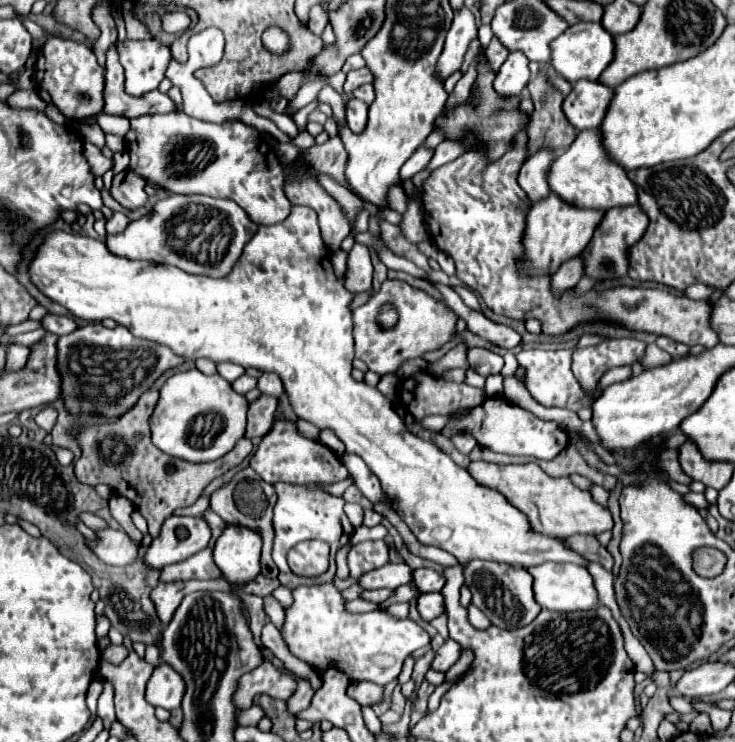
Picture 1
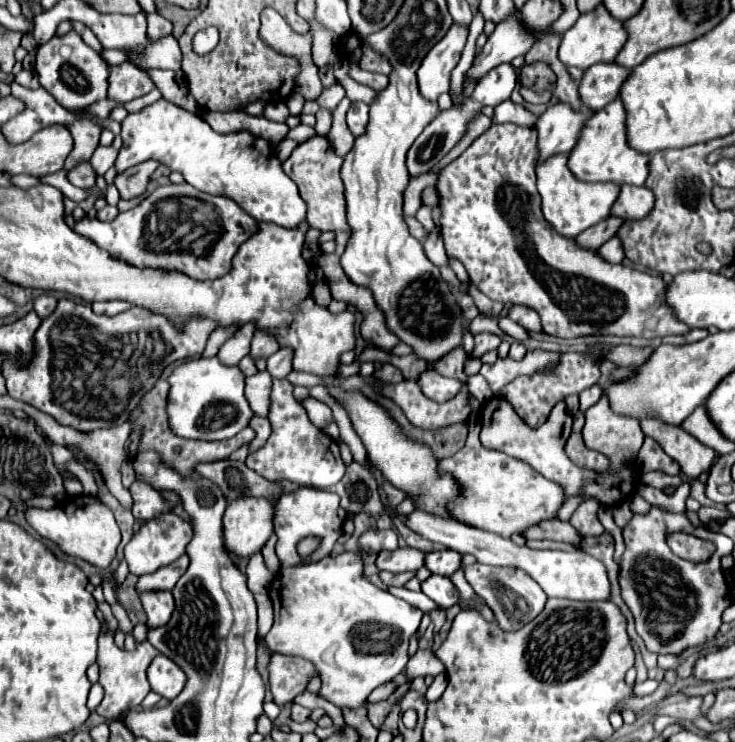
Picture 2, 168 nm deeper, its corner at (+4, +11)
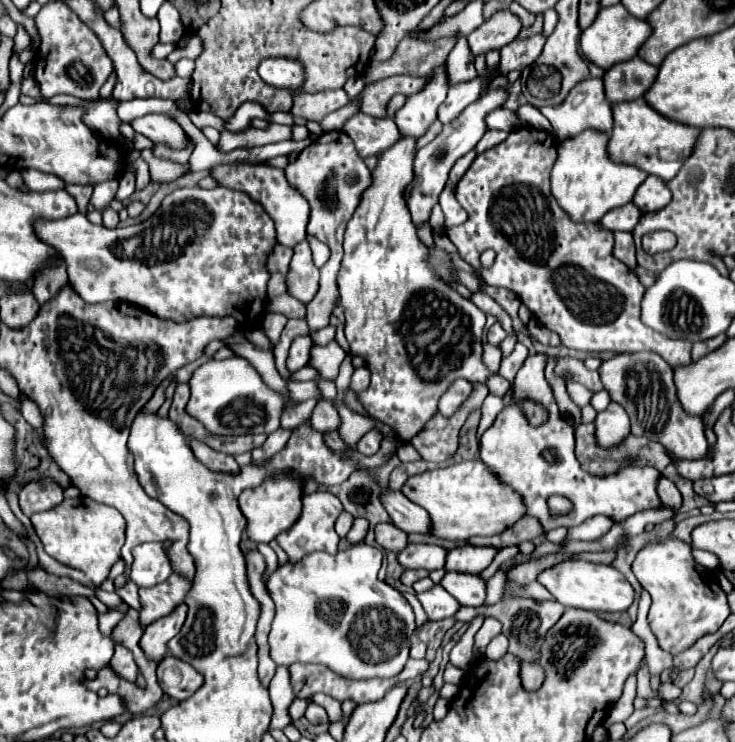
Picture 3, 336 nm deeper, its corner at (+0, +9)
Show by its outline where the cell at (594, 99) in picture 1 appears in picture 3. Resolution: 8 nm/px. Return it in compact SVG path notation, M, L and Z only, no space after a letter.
M639 56L609 68L605 78L603 78L607 98L613 104L641 98L651 88L651 84L655 82L657 72L659 72L657 66L645 62Z

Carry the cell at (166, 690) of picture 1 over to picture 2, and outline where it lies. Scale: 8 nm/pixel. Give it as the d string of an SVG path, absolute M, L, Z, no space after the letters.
M163 654L155 656L155 660L147 670L147 678L149 678L151 690L167 700L173 700L185 684L185 672Z

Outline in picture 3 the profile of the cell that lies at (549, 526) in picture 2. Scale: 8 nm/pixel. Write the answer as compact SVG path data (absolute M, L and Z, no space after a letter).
M525 516L525 518L521 518L521 522L515 522L513 526L509 526L509 530L503 530L501 534L477 536L477 538L471 538L469 542L477 544L477 546L499 546L499 548L505 548L505 546L511 546L511 544L519 544L523 540L533 540L539 534L543 534L541 524L535 518L527 518Z

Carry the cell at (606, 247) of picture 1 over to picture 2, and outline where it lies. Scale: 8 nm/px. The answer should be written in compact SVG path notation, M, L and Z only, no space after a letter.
M621 186L619 198L613 202L611 216L617 216L621 220L641 220L645 218L653 208L655 196L645 186Z

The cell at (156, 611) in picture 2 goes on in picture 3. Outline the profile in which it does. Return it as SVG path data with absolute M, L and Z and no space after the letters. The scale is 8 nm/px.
M181 604L169 616L159 618L151 626L147 626L147 630L139 640L139 646L149 660L161 662L161 658L165 658L165 654L169 652L167 642L179 634L185 622L185 616L187 616L187 604Z

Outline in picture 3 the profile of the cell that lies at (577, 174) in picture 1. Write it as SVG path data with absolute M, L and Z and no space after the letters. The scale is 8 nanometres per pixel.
M643 98L615 104L613 118L615 118L615 124L609 140L609 156L617 162L637 164L645 172L655 174L665 182L669 182L681 170L683 160L689 158L689 152L693 152L697 134L701 134L701 128L693 128L689 124L673 122L661 116Z

